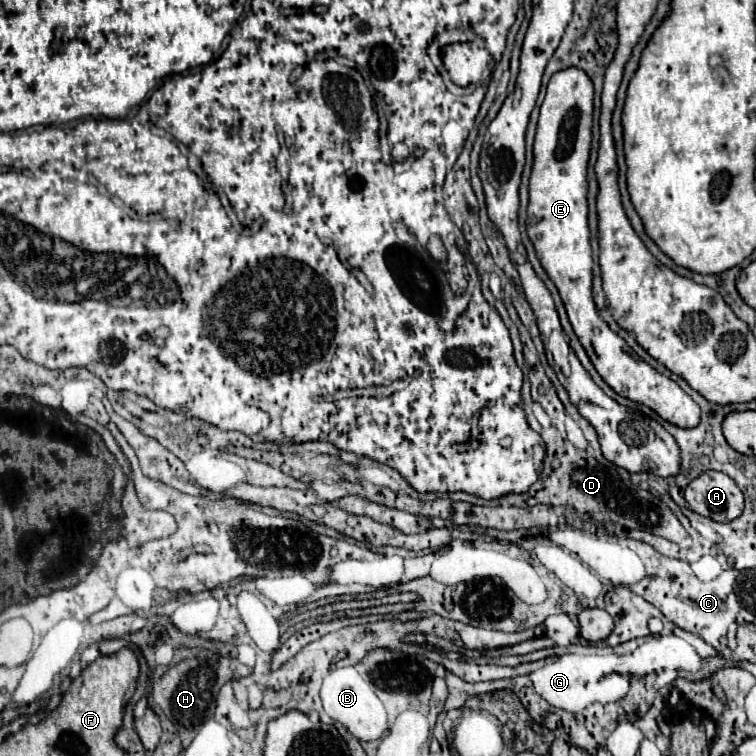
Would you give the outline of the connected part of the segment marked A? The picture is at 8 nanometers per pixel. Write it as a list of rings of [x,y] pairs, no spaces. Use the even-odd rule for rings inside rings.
[[[704,472],[686,488],[690,510],[716,522],[732,522],[744,510],[744,496],[736,482],[722,472]]]

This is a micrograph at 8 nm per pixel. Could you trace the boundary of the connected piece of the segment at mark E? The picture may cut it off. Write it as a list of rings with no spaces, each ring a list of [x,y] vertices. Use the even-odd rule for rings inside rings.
[[[566,68],[550,78],[546,98],[540,106],[540,120],[534,140],[526,230],[542,268],[560,292],[580,344],[584,346],[602,380],[616,394],[652,408],[666,422],[678,428],[694,428],[700,424],[698,404],[674,380],[662,376],[650,364],[632,354],[628,344],[598,316],[592,300],[592,248],[586,204],[586,166],[592,140],[592,98],[592,82],[582,70]]]

